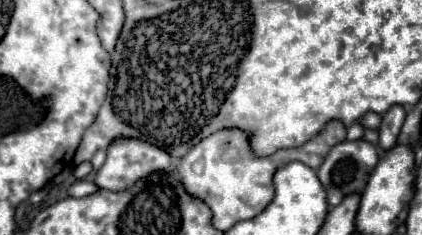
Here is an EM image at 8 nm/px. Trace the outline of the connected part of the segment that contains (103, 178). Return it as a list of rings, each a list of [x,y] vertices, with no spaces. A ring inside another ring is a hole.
[[[115,137],[111,141],[111,145],[107,147],[107,161],[103,163],[103,167],[99,171],[95,171],[93,181],[101,189],[123,191],[123,189],[131,187],[131,183],[135,183],[137,179],[147,177],[151,171],[173,171],[171,157],[163,149],[159,149],[157,145],[151,145],[147,141],[133,139],[133,137]]]

